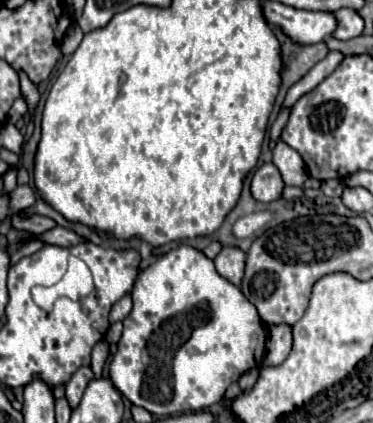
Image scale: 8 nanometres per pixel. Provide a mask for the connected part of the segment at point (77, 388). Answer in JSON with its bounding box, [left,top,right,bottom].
[66,367,94,407]

